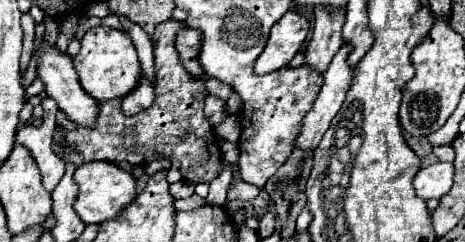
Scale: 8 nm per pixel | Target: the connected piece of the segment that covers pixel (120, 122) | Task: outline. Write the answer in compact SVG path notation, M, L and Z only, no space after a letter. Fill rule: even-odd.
M170 19L166 23L160 23L152 35L156 69L154 103L146 111L130 117L122 113L120 97L98 103L98 117L94 127L76 125L72 131L64 131L64 147L76 151L84 161L148 165L160 159L176 159L180 163L182 179L192 183L210 183L218 175L222 155L212 125L206 123L202 113L202 97L206 95L204 81L192 77L186 73L186 69L182 69L182 65L178 65L178 53L174 53L174 45L170 45L170 37L174 37L174 29L178 29L178 25L178 21Z

